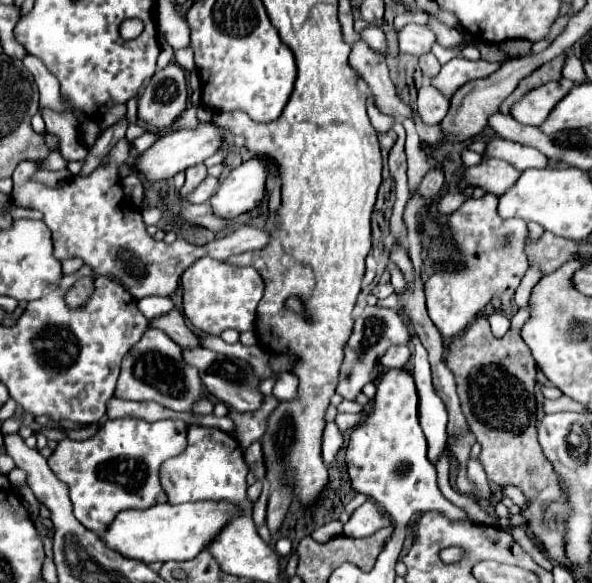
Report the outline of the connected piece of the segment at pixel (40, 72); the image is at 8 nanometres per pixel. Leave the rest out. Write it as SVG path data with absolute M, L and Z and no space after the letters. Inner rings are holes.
M25 54L23 56L23 66L27 70L31 70L31 74L35 76L35 84L39 86L39 94L41 94L41 106L45 108L51 108L51 110L57 110L57 112L65 112L65 108L61 106L61 96L59 96L59 82L57 78L47 70L47 66L31 56L31 54Z

